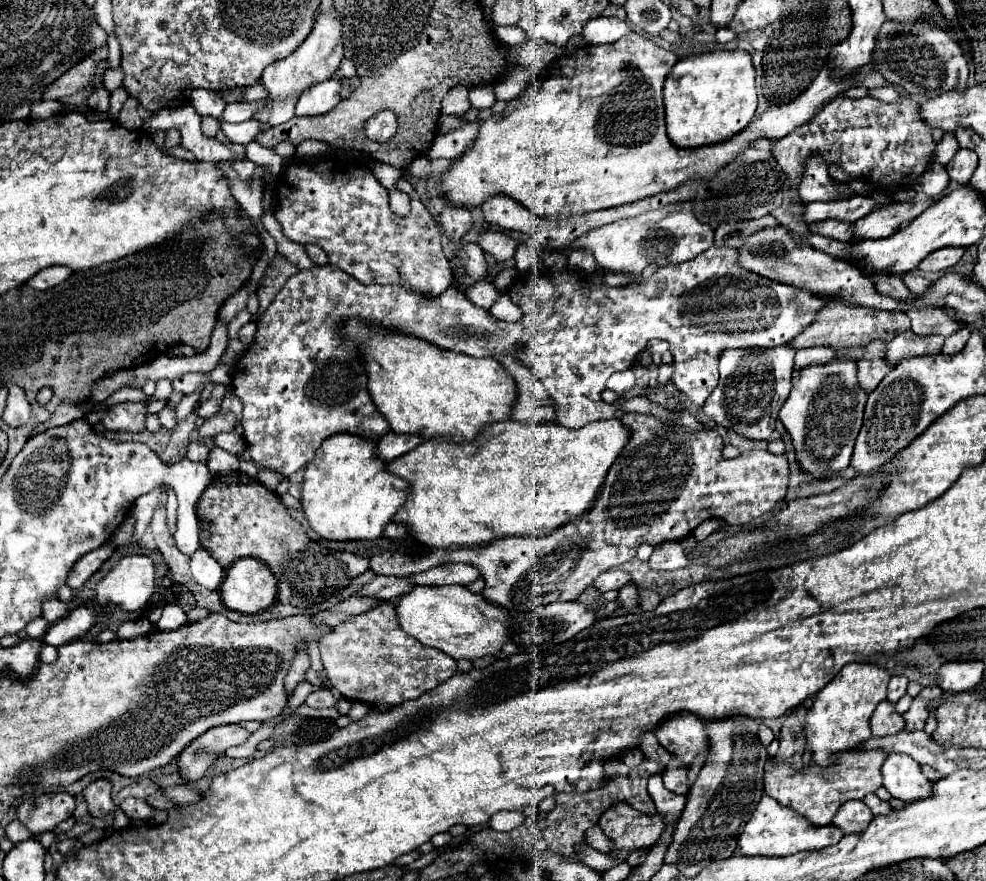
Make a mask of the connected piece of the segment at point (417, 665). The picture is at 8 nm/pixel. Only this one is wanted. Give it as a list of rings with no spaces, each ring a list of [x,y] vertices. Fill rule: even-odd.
[[[378,601],[370,611],[348,617],[320,641],[320,655],[328,681],[346,699],[368,705],[398,705],[420,697],[456,673],[456,661],[442,651],[418,643],[398,623],[396,605]]]

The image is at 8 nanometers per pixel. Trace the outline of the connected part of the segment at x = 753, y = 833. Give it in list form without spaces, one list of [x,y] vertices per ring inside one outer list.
[[[766,793],[762,795],[758,809],[744,827],[742,837],[738,839],[738,849],[742,855],[766,855],[766,857],[786,857],[800,851],[816,851],[838,843],[844,833],[834,825],[812,825],[804,815],[798,815],[794,809],[776,803]]]

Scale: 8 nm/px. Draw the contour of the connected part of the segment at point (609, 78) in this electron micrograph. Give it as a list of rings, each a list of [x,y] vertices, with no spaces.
[[[630,33],[612,45],[584,45],[574,53],[560,57],[556,63],[552,63],[546,81],[528,87],[516,99],[508,101],[502,113],[496,113],[480,123],[472,147],[464,151],[460,159],[454,159],[448,171],[440,175],[440,195],[456,207],[482,207],[494,195],[508,195],[542,219],[562,219],[618,207],[650,195],[672,191],[688,179],[708,179],[710,175],[716,175],[718,169],[730,163],[738,151],[754,145],[758,137],[776,141],[792,133],[796,127],[808,123],[826,101],[842,95],[862,75],[860,71],[852,75],[852,79],[836,83],[830,79],[830,69],[824,67],[816,81],[798,99],[790,101],[788,105],[770,107],[764,115],[754,119],[742,135],[734,135],[734,139],[718,143],[718,147],[682,151],[674,147],[666,135],[662,103],[662,87],[676,61],[678,57],[672,51],[654,45],[640,33]]]

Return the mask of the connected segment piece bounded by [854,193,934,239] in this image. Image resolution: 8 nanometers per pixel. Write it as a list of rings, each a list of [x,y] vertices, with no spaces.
[[[916,193],[912,199],[904,203],[886,205],[882,209],[876,209],[868,217],[854,223],[856,239],[882,239],[894,235],[900,225],[906,221],[910,223],[916,219],[924,209],[928,209],[934,203],[934,199],[926,193]]]

